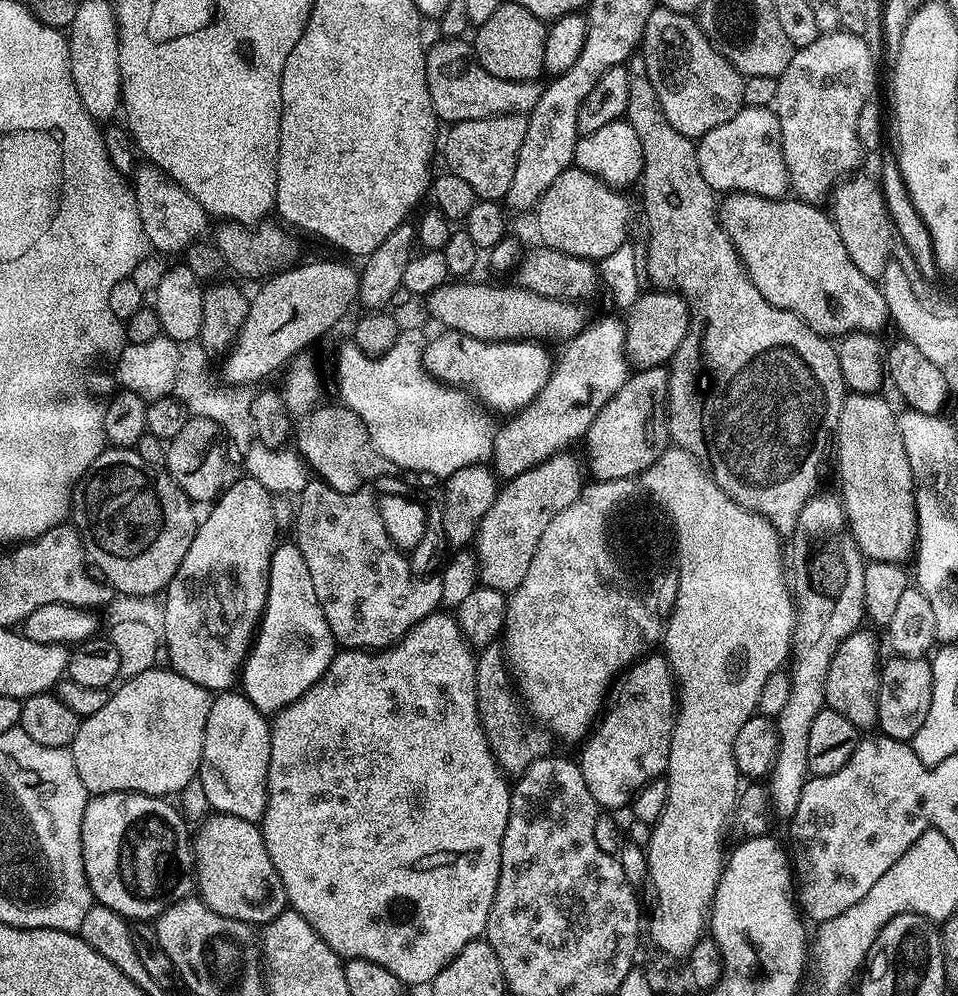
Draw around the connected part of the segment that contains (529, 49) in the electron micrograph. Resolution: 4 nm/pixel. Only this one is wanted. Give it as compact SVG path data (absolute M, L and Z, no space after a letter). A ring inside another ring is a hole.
M502 2L486 22L475 29L474 51L476 61L494 78L503 80L535 80L544 72L546 34L548 24L539 20L530 10L514 2Z

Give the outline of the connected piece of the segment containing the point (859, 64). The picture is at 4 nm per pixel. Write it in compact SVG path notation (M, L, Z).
M843 30L820 35L810 46L793 51L790 66L778 77L778 94L774 111L780 123L782 148L788 167L791 189L799 199L820 202L833 191L834 185L853 170L859 169L862 149L858 142L858 114L876 88L876 60L864 36Z

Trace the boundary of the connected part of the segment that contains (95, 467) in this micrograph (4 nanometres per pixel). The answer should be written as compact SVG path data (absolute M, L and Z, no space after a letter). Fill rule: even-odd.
M108 446L76 484L70 520L84 543L85 557L96 563L95 571L119 595L121 592L124 596L152 596L155 592L163 593L178 566L182 566L182 558L186 558L186 550L190 550L190 542L194 542L198 523L195 510L193 501L172 481L163 467L146 462L135 447Z

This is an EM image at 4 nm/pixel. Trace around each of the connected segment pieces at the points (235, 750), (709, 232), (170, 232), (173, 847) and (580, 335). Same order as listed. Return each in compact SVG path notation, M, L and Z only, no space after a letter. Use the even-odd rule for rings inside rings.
M225 690L213 699L210 718L206 718L205 744L198 775L213 813L263 821L268 801L271 737L269 721L247 696L236 690Z
M636 54L631 57L630 60L630 98L626 101L626 110L624 115L630 126L634 126L635 132L638 133L638 138L642 142L642 158L644 159L644 175L642 177L642 185L644 184L644 216L648 219L648 274L646 270L646 276L653 280L655 287L660 290L667 290L669 292L679 292L688 302L688 309L690 316L702 316L702 330L700 330L700 336L698 336L698 356L696 356L696 370L694 370L694 394L696 394L696 400L698 400L698 416L700 416L700 432L702 434L710 434L710 446L708 450L700 450L699 455L706 458L707 467L710 469L710 475L712 480L719 486L719 488L725 492L734 502L741 504L746 510L751 512L757 512L762 518L766 518L776 528L776 531L781 534L791 533L792 527L798 522L798 514L802 510L802 506L814 495L817 491L818 485L816 485L816 479L820 476L820 463L824 460L824 451L829 451L830 441L833 439L836 427L838 426L838 414L842 414L842 402L846 395L846 389L844 387L844 379L842 378L842 370L838 366L838 358L836 357L836 348L833 347L825 337L818 335L814 330L810 330L810 326L806 326L802 321L794 314L790 314L786 310L782 310L778 306L774 306L770 302L766 302L766 298L762 298L762 294L758 294L758 286L754 286L754 282L748 277L748 272L744 268L743 262L740 261L740 254L736 251L734 242L728 237L728 232L720 224L720 213L718 211L718 196L717 193L712 191L712 188L706 182L706 178L702 178L702 174L698 170L698 158L696 157L696 144L689 140L688 137L678 134L678 130L674 130L674 126L670 126L670 122L666 118L664 111L660 109L660 103L658 102L658 94L654 94L654 82L650 82L650 78L646 74L646 66L644 65L643 55Z
M141 163L134 173L134 191L138 214L142 218L142 230L153 249L156 247L160 252L184 254L205 239L204 231L210 223L208 209L202 207L181 184L169 180L166 173L150 163Z
M112 792L93 795L86 806L86 814L82 814L82 858L84 859L84 873L92 891L95 903L114 910L119 916L129 922L152 922L179 900L187 900L193 895L197 887L196 882L196 850L194 836L188 829L190 824L181 815L181 810L175 803L167 804L167 799L158 796L147 796L143 792Z
M604 316L589 328L581 327L555 363L552 375L536 400L518 415L495 429L492 437L491 467L502 478L511 478L530 470L538 462L565 451L575 440L583 441L594 418L624 388L630 375L626 355L628 334L623 319Z

